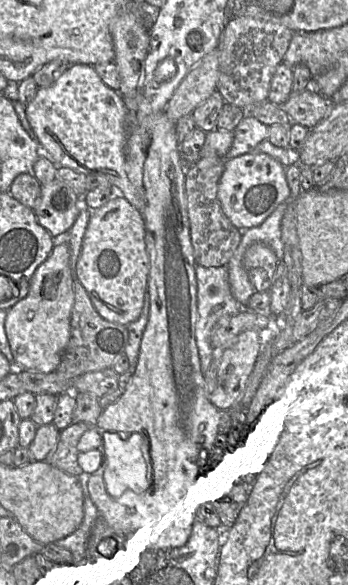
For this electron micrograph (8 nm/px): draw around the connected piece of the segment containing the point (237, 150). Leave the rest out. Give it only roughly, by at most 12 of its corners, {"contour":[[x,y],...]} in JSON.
{"contour":[[246,115],[235,128],[226,160],[258,153],[269,126]]}

